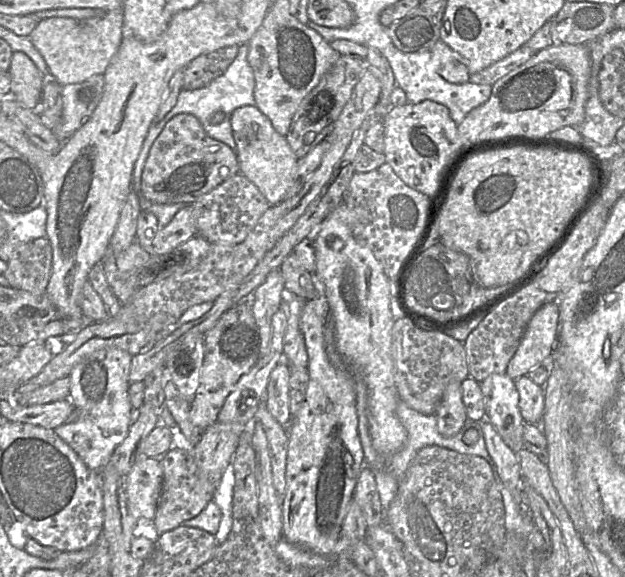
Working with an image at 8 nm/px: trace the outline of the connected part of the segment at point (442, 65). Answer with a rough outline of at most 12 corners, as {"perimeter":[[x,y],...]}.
{"perimeter":[[439,39],[430,49],[435,71],[454,84],[469,82],[466,60]]}

